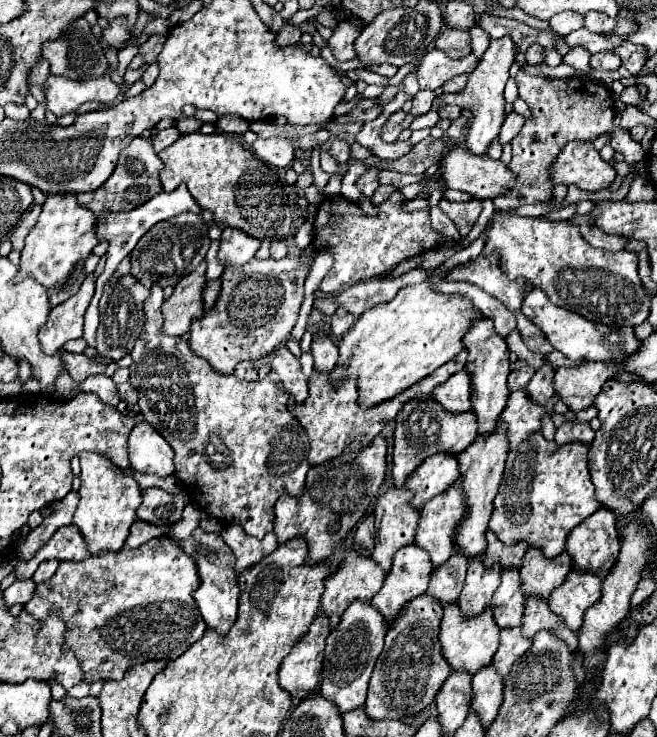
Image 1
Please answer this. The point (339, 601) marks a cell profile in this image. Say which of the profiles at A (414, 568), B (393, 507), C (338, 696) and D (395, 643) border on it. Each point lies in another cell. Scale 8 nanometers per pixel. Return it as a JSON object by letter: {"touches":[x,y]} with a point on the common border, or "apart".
{"A":{"touches":[379,588]},"B":{"touches":[378,564]},"C":{"touches":[347,607]},"D":"apart"}

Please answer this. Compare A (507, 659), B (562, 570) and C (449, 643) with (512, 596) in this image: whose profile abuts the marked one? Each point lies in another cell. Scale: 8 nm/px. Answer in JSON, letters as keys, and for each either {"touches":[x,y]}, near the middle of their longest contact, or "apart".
{"A":{"touches":[511,627]},"B":{"touches":[520,584]},"C":{"touches":[493,618]}}

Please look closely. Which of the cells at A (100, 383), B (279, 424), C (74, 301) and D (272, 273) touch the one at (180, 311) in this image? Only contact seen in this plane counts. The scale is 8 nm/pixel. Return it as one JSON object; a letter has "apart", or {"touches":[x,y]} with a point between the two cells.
{"A":"apart","B":{"touches":[162,323]},"C":"apart","D":{"touches":[194,319]}}

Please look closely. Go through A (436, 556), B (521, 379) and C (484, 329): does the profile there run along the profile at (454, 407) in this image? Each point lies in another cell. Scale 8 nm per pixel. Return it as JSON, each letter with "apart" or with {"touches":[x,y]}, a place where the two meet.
{"A":"apart","B":"apart","C":{"touches":[470,387]}}

